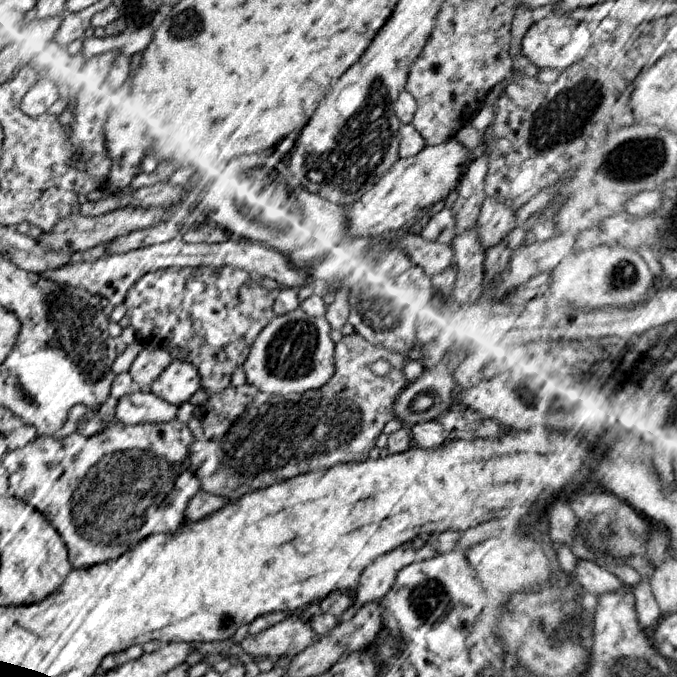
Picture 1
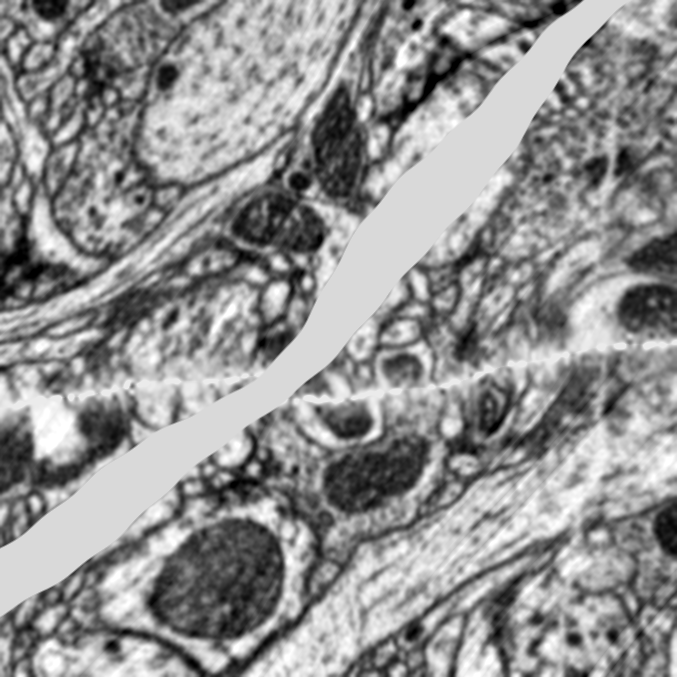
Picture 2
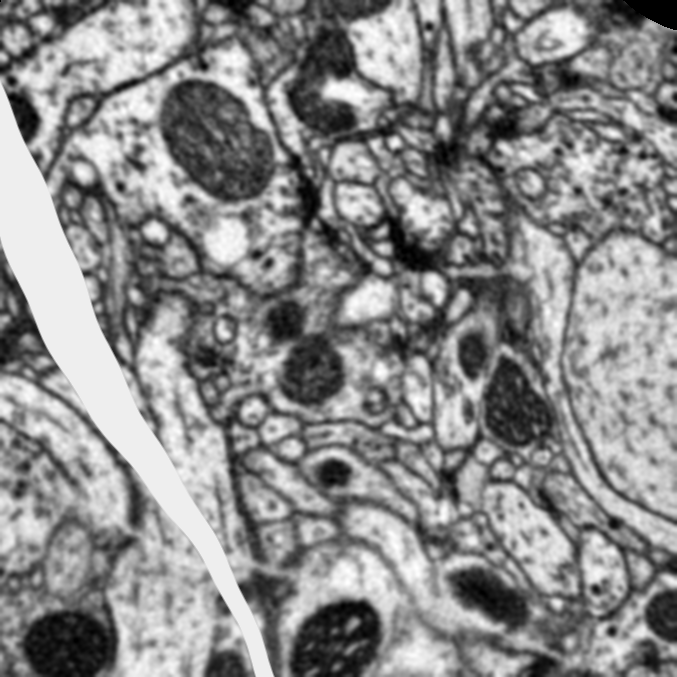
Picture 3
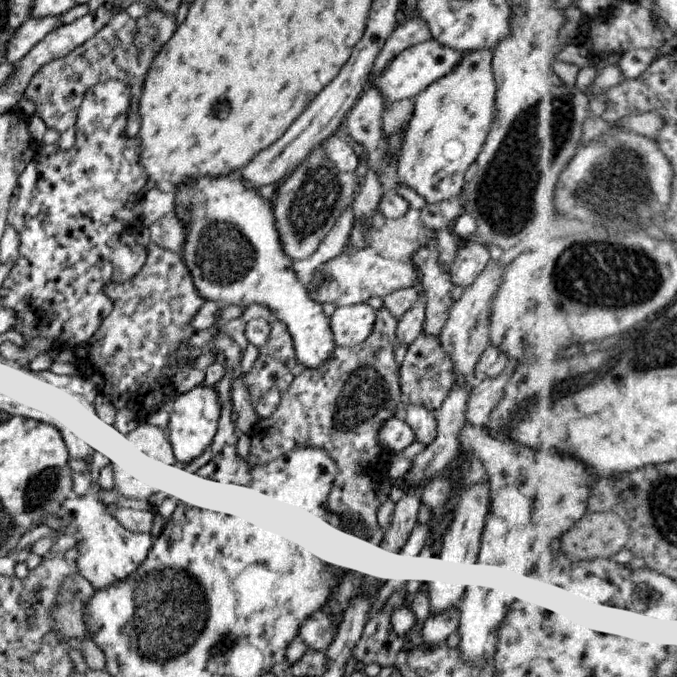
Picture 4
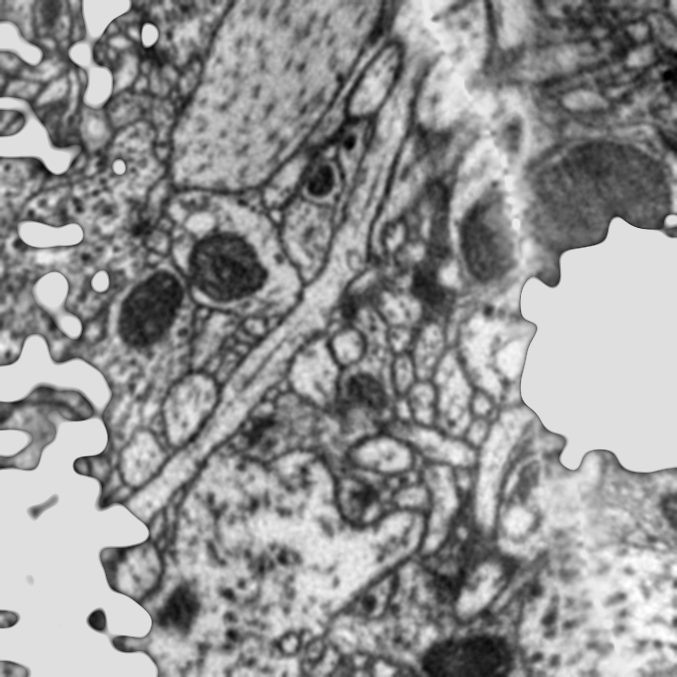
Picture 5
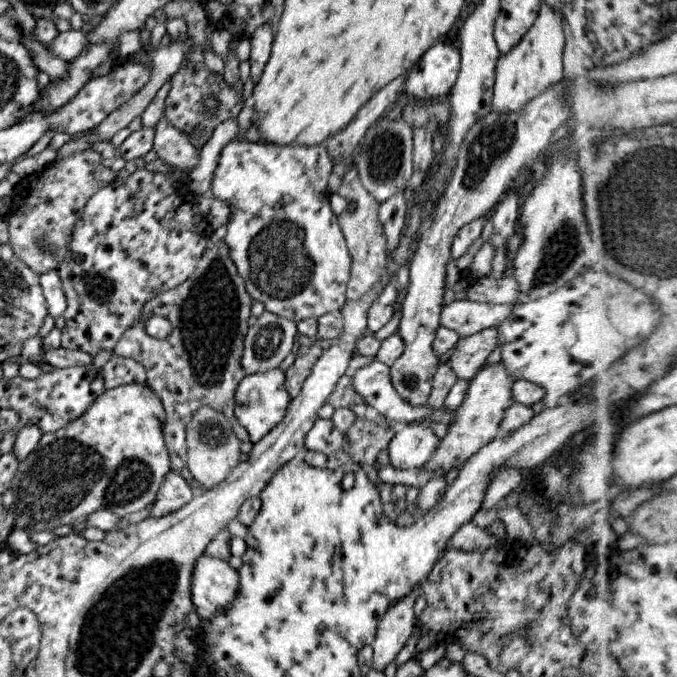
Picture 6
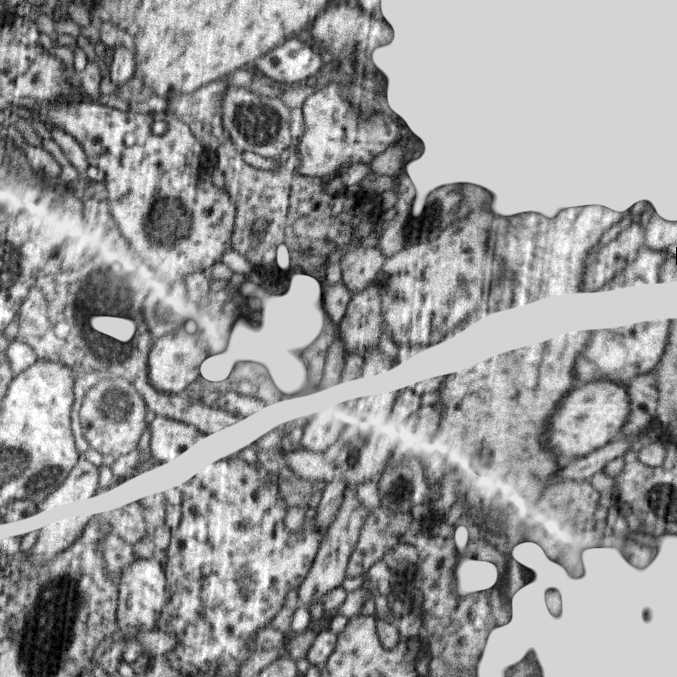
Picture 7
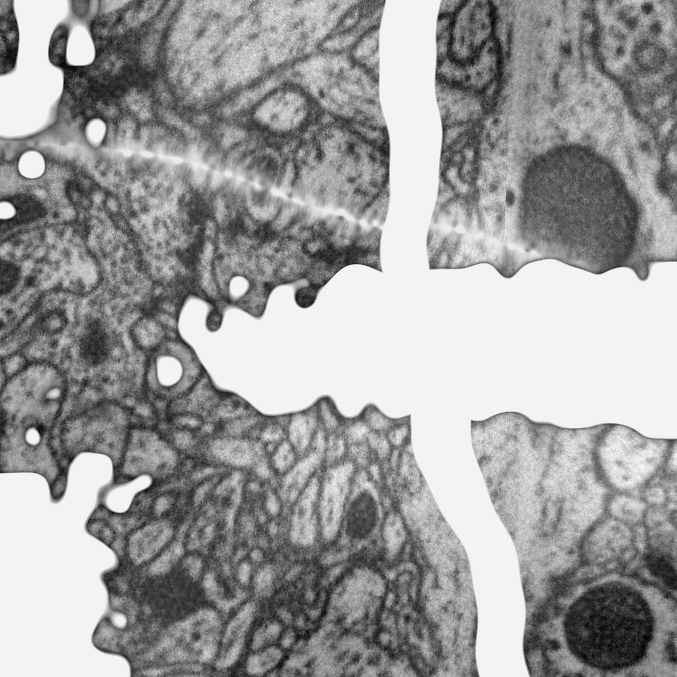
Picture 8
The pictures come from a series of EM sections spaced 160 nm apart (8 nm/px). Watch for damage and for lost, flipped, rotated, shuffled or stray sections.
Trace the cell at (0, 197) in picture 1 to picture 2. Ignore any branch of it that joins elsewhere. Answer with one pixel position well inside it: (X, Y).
(0, 264)

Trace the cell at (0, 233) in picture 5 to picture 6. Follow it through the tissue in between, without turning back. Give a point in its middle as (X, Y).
(45, 207)

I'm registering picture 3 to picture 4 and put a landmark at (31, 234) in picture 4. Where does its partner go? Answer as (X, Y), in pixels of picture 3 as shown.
(599, 140)

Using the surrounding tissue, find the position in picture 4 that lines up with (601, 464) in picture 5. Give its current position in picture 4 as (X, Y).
(619, 468)

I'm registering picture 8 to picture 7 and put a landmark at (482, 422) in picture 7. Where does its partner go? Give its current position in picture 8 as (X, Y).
(508, 463)

